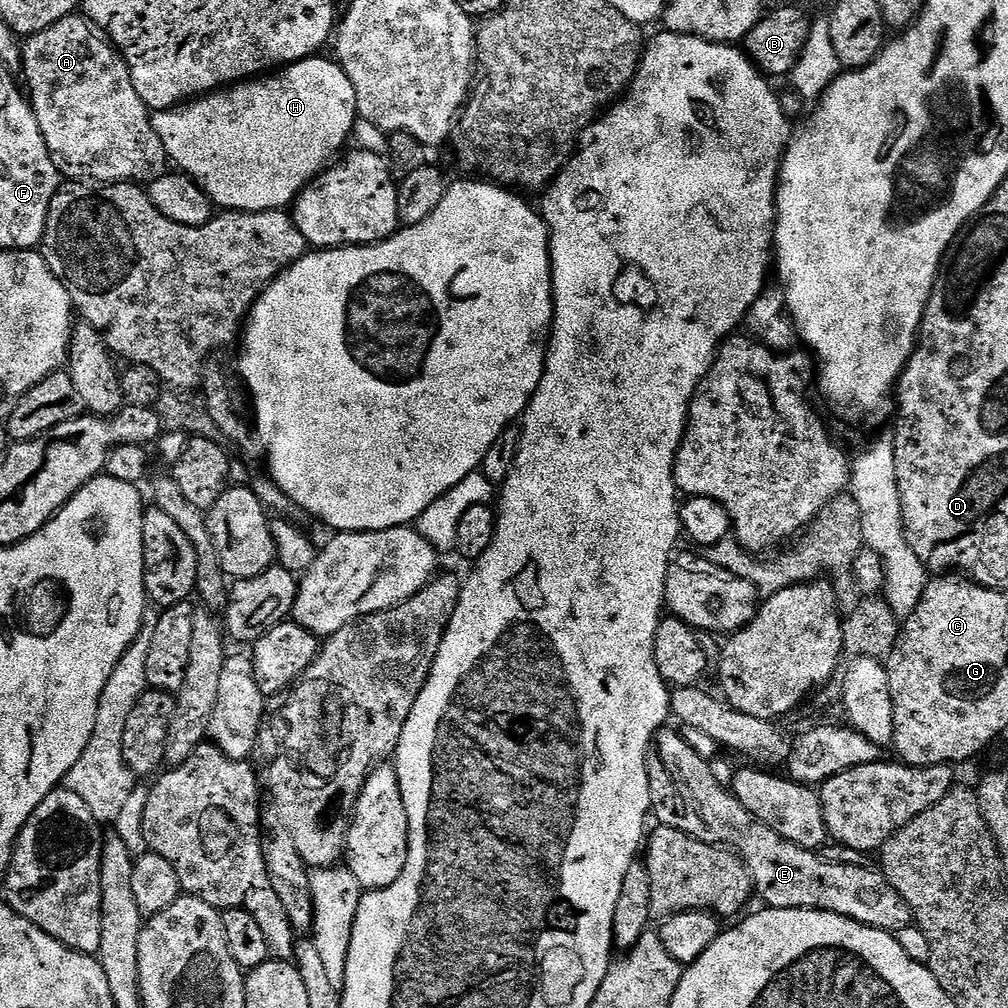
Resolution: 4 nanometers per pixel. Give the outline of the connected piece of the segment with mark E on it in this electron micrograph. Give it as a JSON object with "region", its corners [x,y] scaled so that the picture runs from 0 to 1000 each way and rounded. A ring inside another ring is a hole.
{"region":[[[666,720],[651,725],[649,745],[643,752],[646,805],[654,816],[679,824],[692,835],[721,839],[736,854],[741,872],[746,872],[750,885],[766,903],[813,903],[839,909],[841,887],[847,887],[847,877],[853,883],[867,881],[869,863],[861,859],[829,857],[824,861],[809,844],[793,841],[778,833],[768,823],[747,813],[745,808],[730,795],[721,781],[706,770],[705,757],[693,750]]]}

